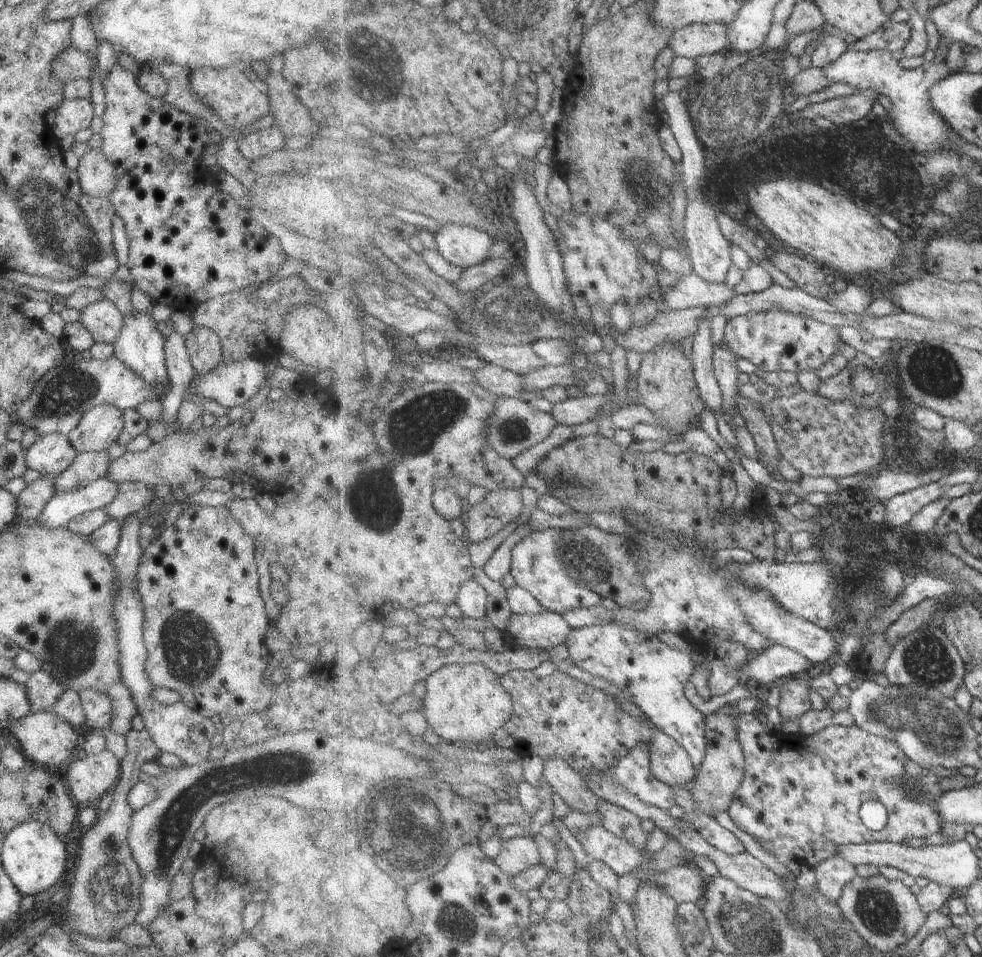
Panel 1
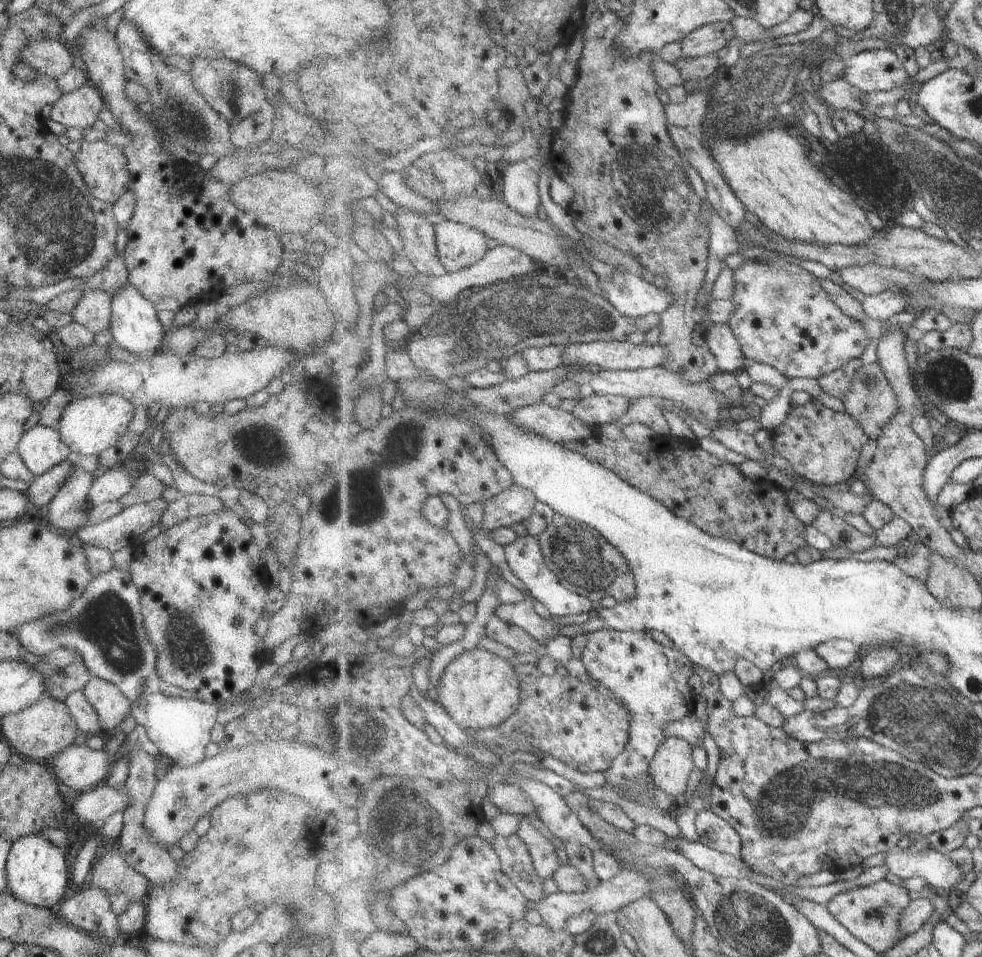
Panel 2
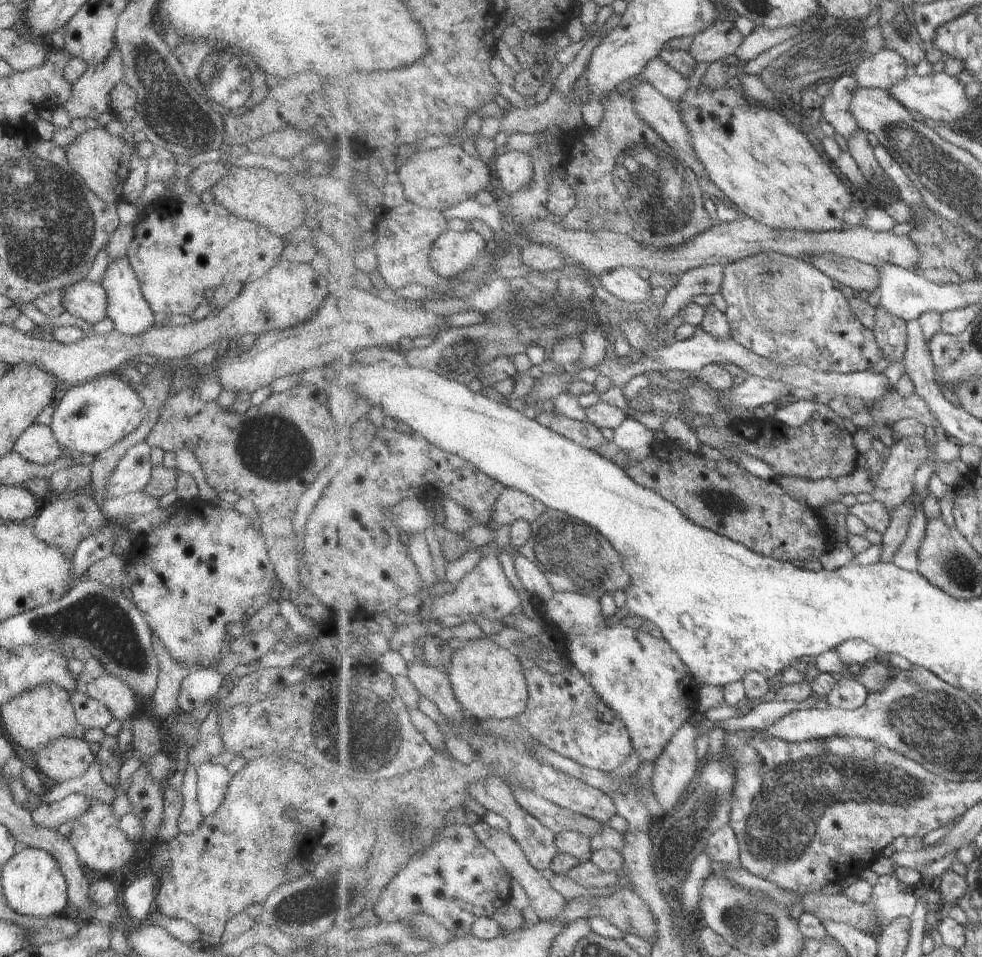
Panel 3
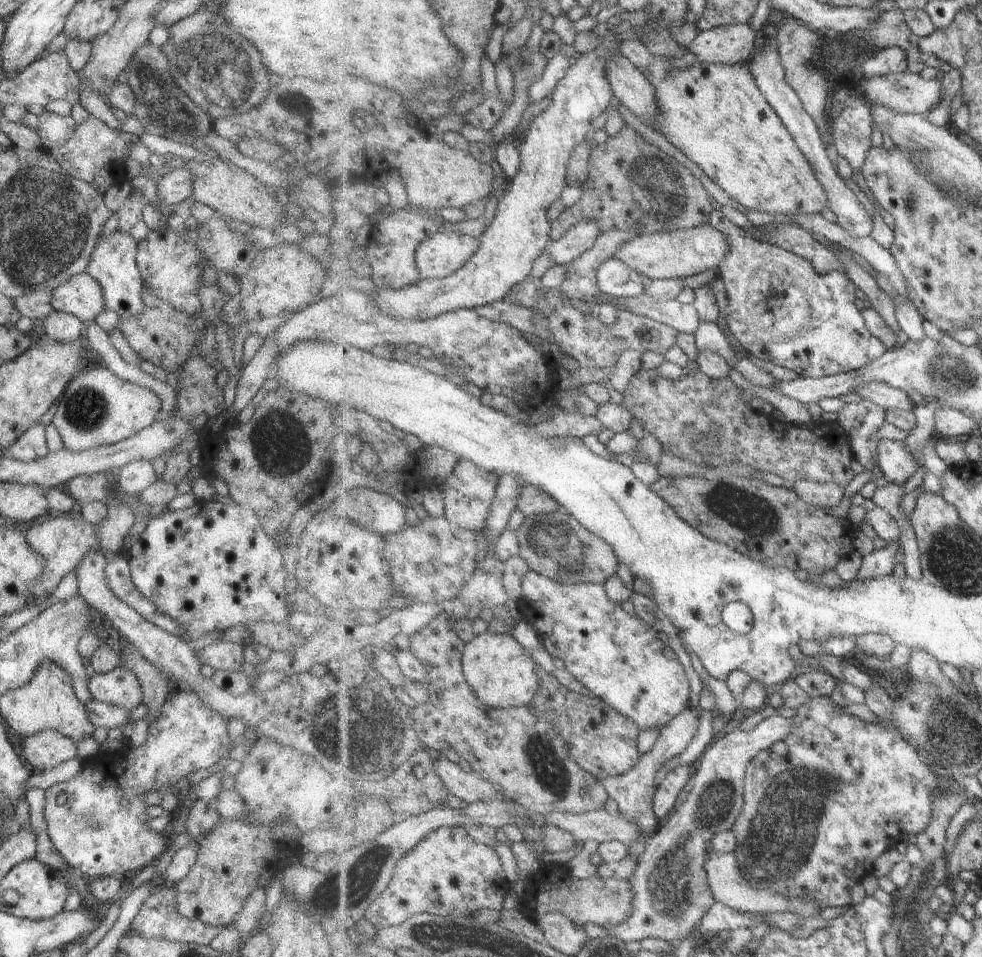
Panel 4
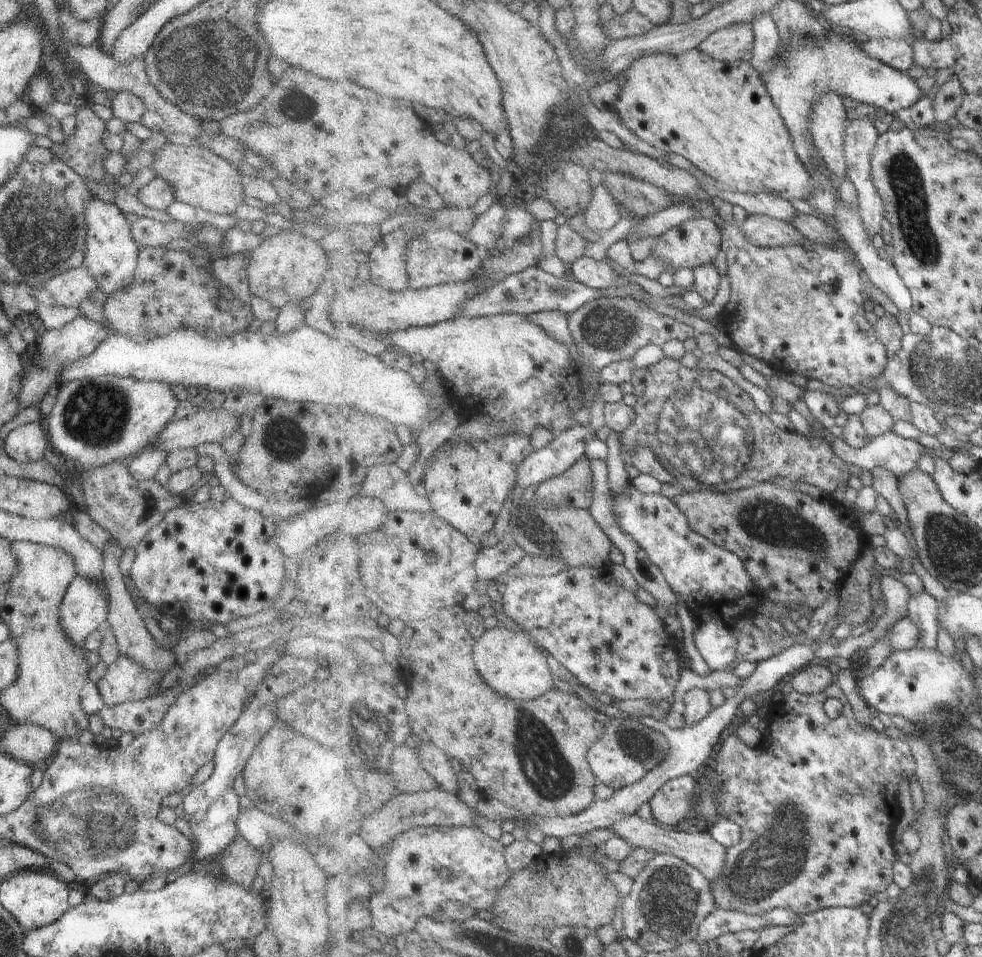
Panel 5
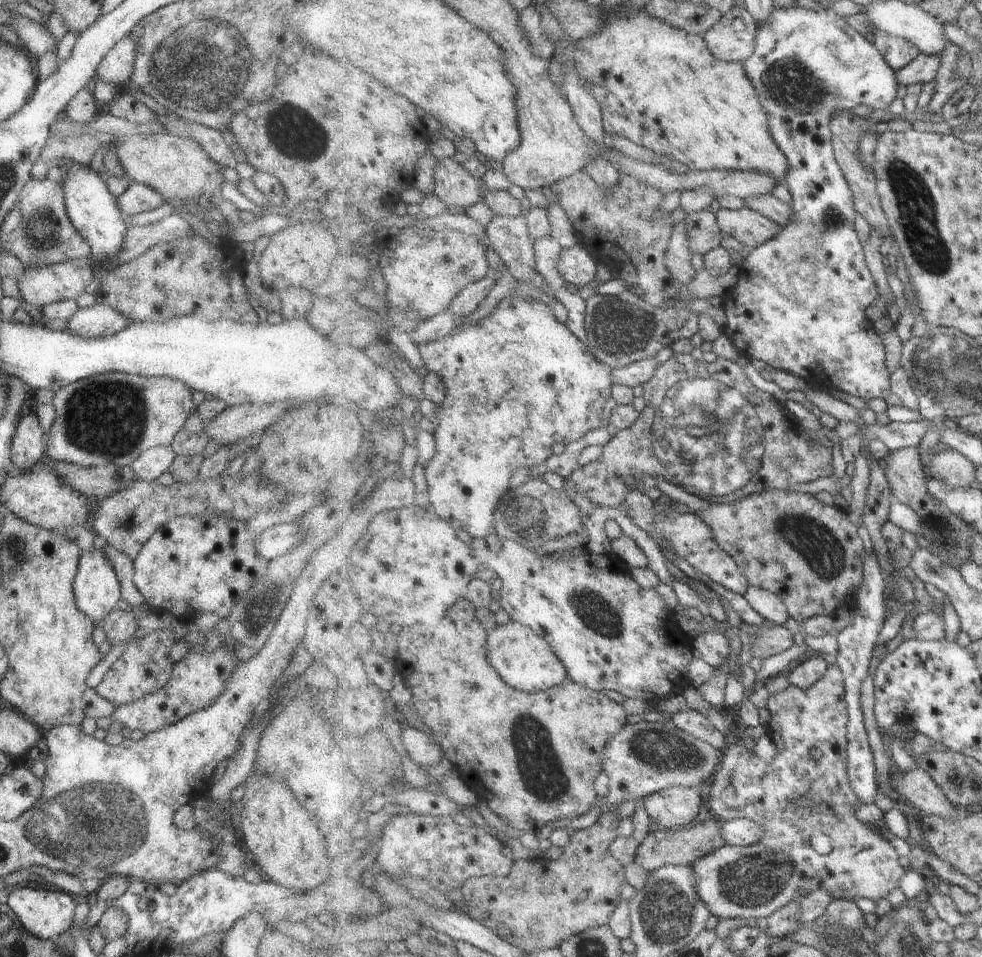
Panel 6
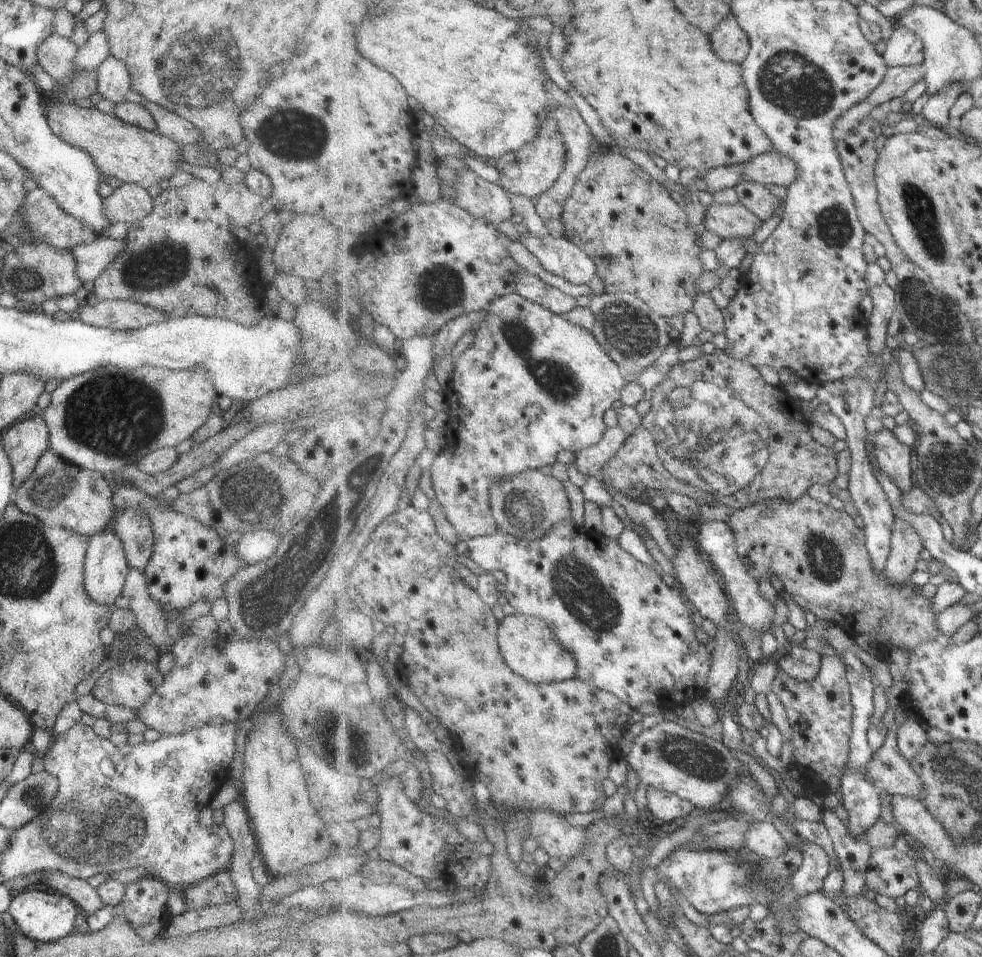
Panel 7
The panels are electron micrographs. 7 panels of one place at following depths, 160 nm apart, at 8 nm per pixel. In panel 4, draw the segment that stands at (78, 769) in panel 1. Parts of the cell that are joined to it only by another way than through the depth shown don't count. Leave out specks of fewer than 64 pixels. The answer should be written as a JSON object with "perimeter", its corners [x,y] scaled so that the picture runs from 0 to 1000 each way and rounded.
{"perimeter":[[[49,762],[22,770],[22,786],[35,805],[47,805],[75,792],[77,776],[59,764]]]}

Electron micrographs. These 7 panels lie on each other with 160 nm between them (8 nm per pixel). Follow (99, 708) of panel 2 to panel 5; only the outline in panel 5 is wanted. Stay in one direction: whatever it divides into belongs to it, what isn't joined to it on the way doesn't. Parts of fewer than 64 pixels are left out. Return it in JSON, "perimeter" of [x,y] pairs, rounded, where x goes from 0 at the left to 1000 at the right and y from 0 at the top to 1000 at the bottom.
{"perimeter":[[[122,682],[110,695],[99,718],[107,736],[116,738],[128,732],[144,732],[159,725],[165,707],[164,702],[148,699],[131,685]]]}

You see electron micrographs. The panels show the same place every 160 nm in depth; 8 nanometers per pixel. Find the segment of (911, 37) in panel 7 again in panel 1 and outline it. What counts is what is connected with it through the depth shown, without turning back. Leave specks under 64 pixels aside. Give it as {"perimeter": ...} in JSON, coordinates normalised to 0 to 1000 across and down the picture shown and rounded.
{"perimeter":[[[865,52],[862,56],[857,57],[857,61],[854,61],[850,66],[847,66],[846,68],[843,68],[839,71],[841,74],[841,77],[845,80],[845,84],[850,87],[862,87],[868,90],[871,90],[875,94],[882,94],[882,93],[888,93],[889,95],[894,96],[894,98],[900,98],[904,100],[907,103],[907,107],[910,109],[910,113],[905,118],[904,124],[908,126],[909,130],[912,132],[912,136],[919,140],[919,142],[925,144],[929,150],[933,150],[933,155],[937,157],[937,159],[945,159],[945,157],[959,157],[959,155],[962,155],[965,157],[966,155],[969,155],[974,159],[978,159],[978,157],[975,155],[974,152],[970,152],[969,146],[967,146],[967,136],[971,136],[971,134],[968,132],[968,130],[957,119],[953,112],[950,111],[950,102],[948,101],[948,94],[950,93],[950,90],[957,85],[960,85],[964,79],[968,79],[969,76],[967,75],[967,71],[963,69],[963,66],[960,68],[956,67],[950,67],[950,65],[942,65],[937,71],[926,73],[925,71],[921,71],[919,67],[915,65],[915,59],[909,54],[903,53],[903,52],[893,52],[893,53],[870,53]]]}

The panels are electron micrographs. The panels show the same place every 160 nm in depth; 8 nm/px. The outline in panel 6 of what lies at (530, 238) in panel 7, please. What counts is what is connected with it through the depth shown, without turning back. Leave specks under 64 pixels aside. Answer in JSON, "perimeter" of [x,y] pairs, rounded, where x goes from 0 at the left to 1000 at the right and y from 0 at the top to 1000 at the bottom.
{"perimeter":[[[593,257],[575,259],[574,265],[570,268],[568,282],[574,286],[576,294],[587,300],[607,298],[609,296],[609,276],[600,263]]]}

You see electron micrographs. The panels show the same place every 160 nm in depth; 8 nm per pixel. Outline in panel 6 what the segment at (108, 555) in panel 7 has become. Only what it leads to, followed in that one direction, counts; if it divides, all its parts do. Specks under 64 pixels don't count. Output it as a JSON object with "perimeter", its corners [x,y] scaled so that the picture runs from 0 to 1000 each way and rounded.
{"perimeter":[[[101,569],[82,579],[73,619],[77,635],[88,642],[96,654],[102,653],[119,635],[123,624],[122,608]]]}

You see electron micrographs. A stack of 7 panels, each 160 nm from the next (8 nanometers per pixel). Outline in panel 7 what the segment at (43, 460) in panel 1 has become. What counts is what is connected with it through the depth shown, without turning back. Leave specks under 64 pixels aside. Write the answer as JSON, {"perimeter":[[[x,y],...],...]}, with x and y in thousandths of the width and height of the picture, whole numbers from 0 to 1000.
{"perimeter":[[[43,431],[14,443],[3,455],[3,462],[12,485],[16,511],[33,495],[43,474],[50,470],[50,450]]]}

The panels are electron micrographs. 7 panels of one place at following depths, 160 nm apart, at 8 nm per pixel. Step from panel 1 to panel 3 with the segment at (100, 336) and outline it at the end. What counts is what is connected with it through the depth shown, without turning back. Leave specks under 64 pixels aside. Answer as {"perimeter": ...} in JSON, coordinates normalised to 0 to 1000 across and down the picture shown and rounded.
{"perimeter":[[[89,294],[69,298],[62,311],[66,326],[97,340],[109,330],[109,305],[103,296]]]}

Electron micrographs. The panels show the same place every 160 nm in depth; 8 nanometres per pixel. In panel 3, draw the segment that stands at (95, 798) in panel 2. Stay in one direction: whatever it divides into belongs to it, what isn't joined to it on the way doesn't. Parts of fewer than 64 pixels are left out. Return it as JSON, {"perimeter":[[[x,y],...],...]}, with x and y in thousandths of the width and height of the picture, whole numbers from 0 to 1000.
{"perimeter":[[[72,830],[60,837],[41,841],[32,852],[40,864],[57,868],[63,860],[74,858],[82,852],[92,842],[93,836],[85,830]]]}

